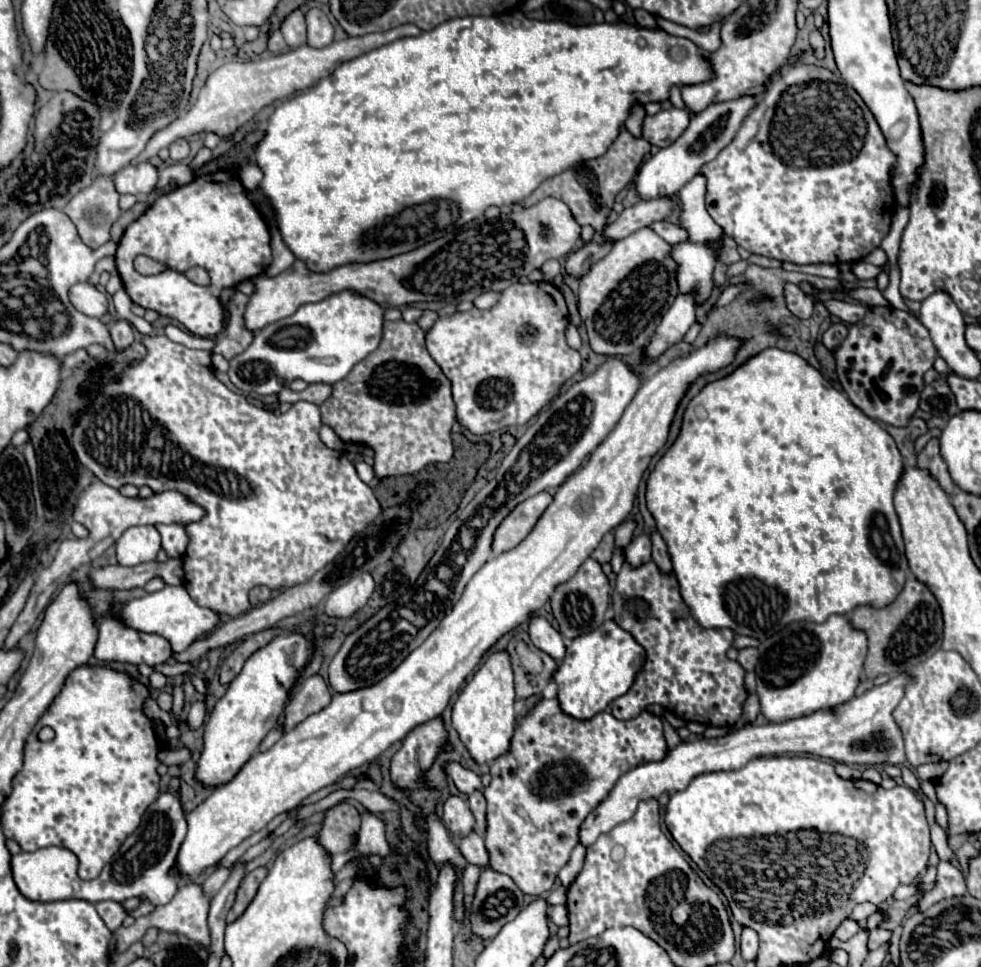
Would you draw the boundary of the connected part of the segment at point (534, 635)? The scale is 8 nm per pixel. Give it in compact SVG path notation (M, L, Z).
M533 617L529 621L529 637L535 647L549 653L557 663L561 663L561 657L565 657L563 639L559 631L553 629L545 617Z

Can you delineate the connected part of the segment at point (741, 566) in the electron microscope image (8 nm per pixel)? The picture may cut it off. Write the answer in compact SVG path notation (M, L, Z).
M765 349L749 359L745 365L735 369L735 373L731 373L729 377L705 385L701 393L693 397L685 411L677 441L659 459L657 467L649 475L647 507L657 521L657 529L663 541L667 543L681 595L689 605L693 619L705 629L729 627L737 635L765 641L765 637L771 637L793 621L823 623L833 613L847 615L859 605L871 605L881 609L897 599L897 593L901 593L909 573L901 527L893 507L893 493L901 475L903 457L893 437L877 421L861 413L845 397L845 393L831 387L831 383L799 355L781 349Z

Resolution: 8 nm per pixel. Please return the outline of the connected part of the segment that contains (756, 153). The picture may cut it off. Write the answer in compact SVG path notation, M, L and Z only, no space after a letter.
M817 65L785 67L783 73L771 81L769 89L761 97L761 105L757 103L757 107L753 109L753 115L763 115L755 129L755 135L751 135L749 141L743 141L743 137L747 137L747 131L741 127L737 137L725 147L725 151L721 151L709 165L701 169L701 173L707 177L707 211L711 219L725 231L725 235L733 237L739 247L745 247L751 253L787 261L787 263L797 263L797 265L809 265L809 263L841 265L847 261L857 261L869 255L873 249L877 249L889 231L889 217L893 215L893 209L895 209L893 189L889 185L895 155L887 149L885 137L879 125L875 123L875 117L871 115L863 99L857 95L857 91L849 87L841 77L827 71L825 67L817 67Z

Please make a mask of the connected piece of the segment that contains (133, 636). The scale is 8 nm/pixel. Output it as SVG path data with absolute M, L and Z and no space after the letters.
M107 619L99 625L95 657L101 663L131 663L159 665L171 657L169 643L151 633L139 633L125 627L121 621Z

